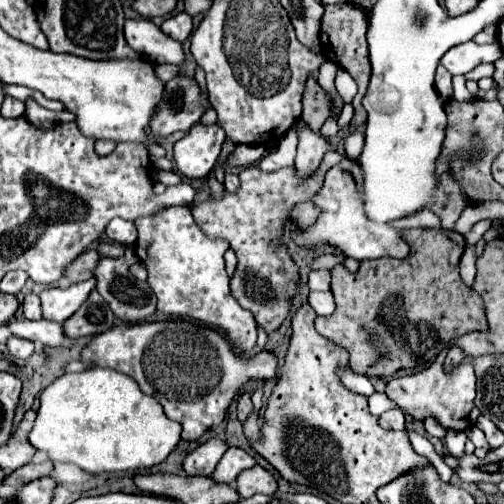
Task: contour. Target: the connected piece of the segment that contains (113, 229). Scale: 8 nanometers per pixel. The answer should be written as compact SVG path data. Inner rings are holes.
M113 219L113 221L107 225L105 235L107 235L109 239L119 241L119 243L133 245L133 243L135 243L135 239L137 239L135 223L133 223L133 221L123 221L123 219Z

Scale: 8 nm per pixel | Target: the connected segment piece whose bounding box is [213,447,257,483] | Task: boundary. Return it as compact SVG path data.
M229 447L227 453L223 455L223 459L219 461L219 465L213 473L213 479L217 483L233 483L241 471L255 467L255 463L257 461L247 451L239 449L239 447Z

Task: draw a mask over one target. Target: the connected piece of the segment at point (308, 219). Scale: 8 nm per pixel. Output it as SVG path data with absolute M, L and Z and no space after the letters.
M303 201L303 203L297 203L293 209L291 209L291 219L295 225L299 227L309 227L315 217L319 215L319 207L315 207L315 203L309 203L309 201Z

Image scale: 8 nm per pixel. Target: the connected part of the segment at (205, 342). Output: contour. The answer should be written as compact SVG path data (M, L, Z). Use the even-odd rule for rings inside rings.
M185 321L115 325L95 335L83 349L81 359L133 377L145 393L157 397L169 419L183 425L181 437L187 441L199 439L207 429L223 421L229 403L243 391L247 379L271 379L279 369L275 353L265 349L249 361L241 359L217 331Z

